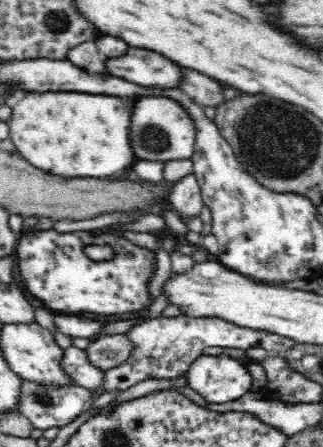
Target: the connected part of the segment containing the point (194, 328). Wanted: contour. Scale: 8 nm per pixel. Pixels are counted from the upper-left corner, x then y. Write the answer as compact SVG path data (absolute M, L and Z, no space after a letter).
M181 313L175 317L156 317L143 319L124 333L134 346L130 357L117 365L116 368L105 370L103 383L96 389L91 389L93 398L113 392L113 390L127 390L134 384L146 379L179 379L189 371L189 367L202 355L207 346L221 348L265 348L269 353L282 354L296 342L285 336L273 334L269 331L248 329L234 325L217 317L191 317Z

